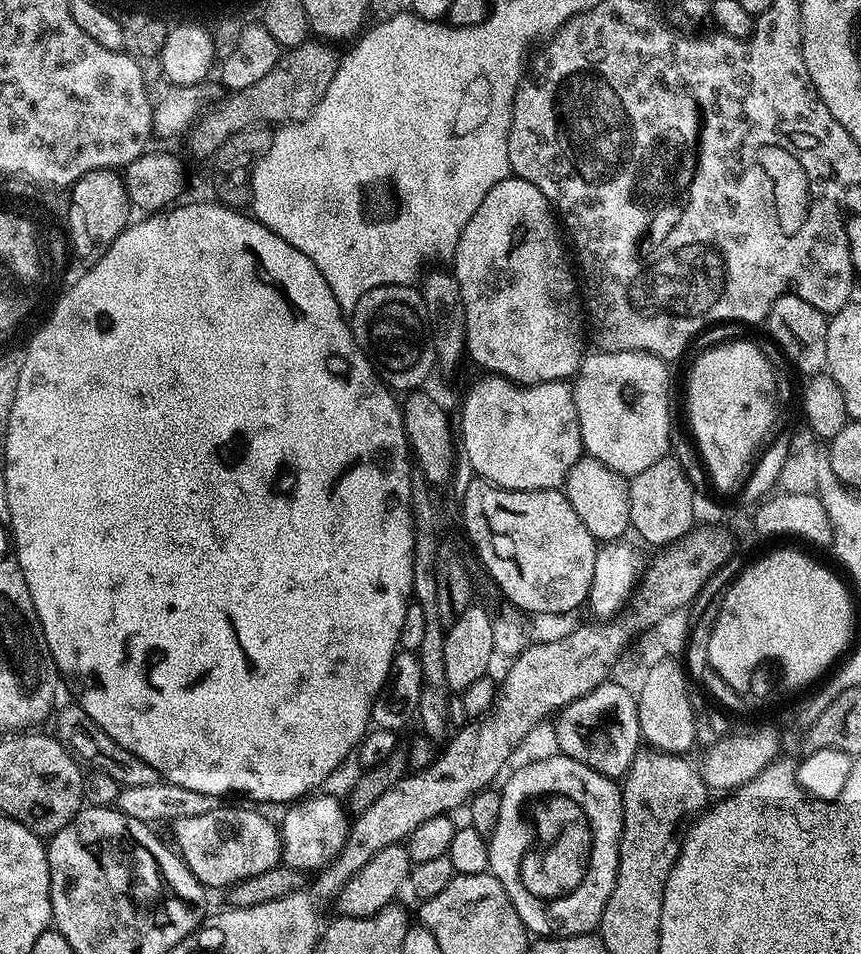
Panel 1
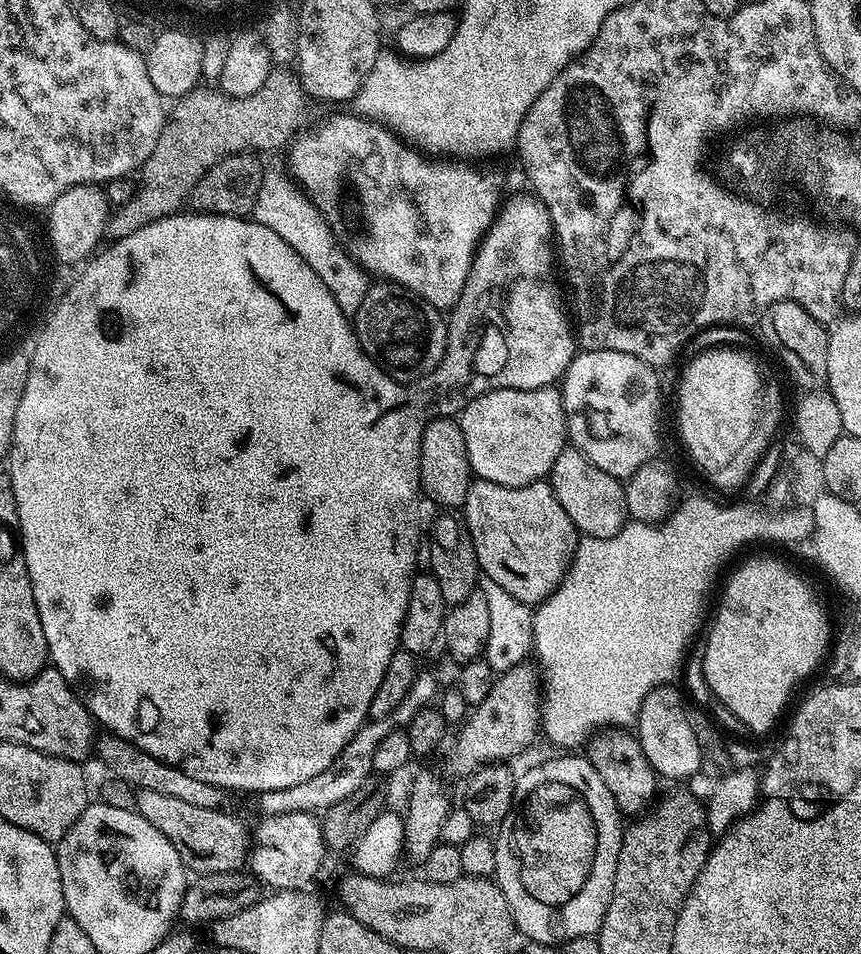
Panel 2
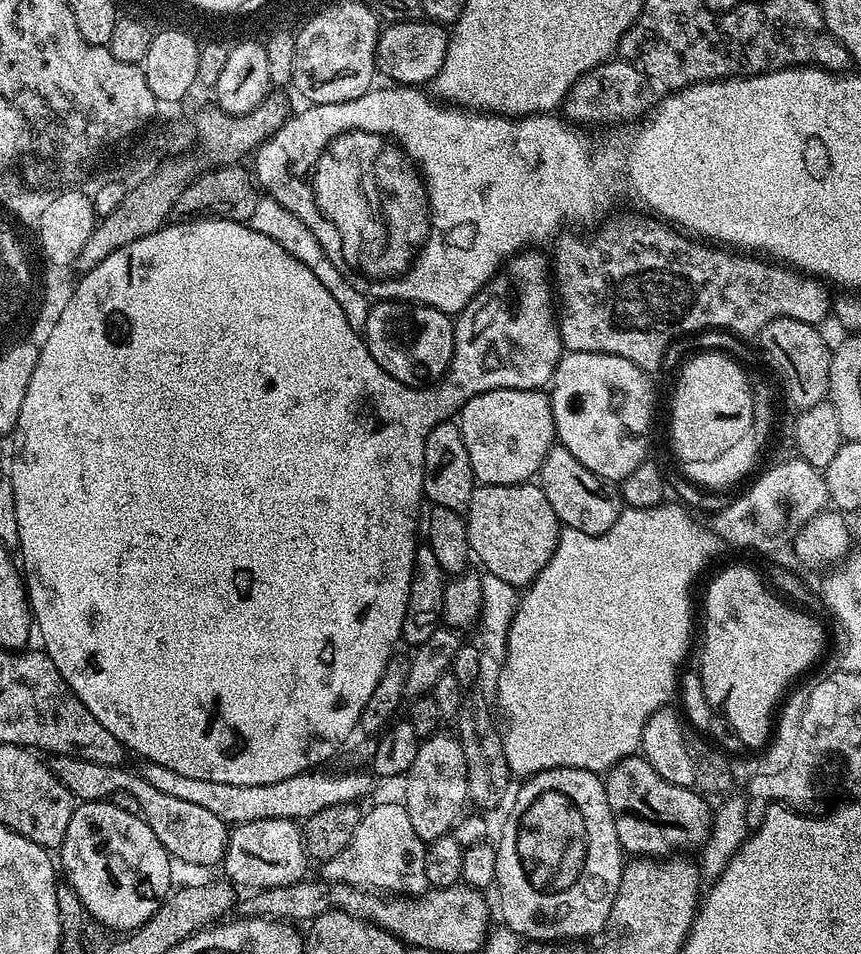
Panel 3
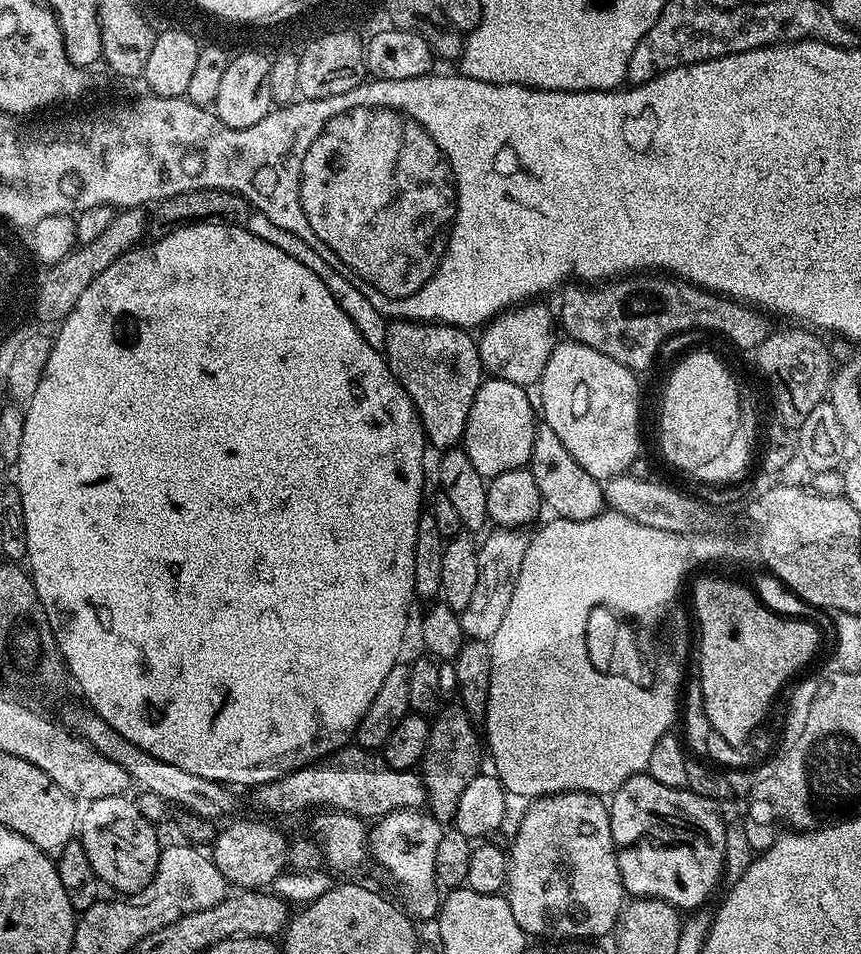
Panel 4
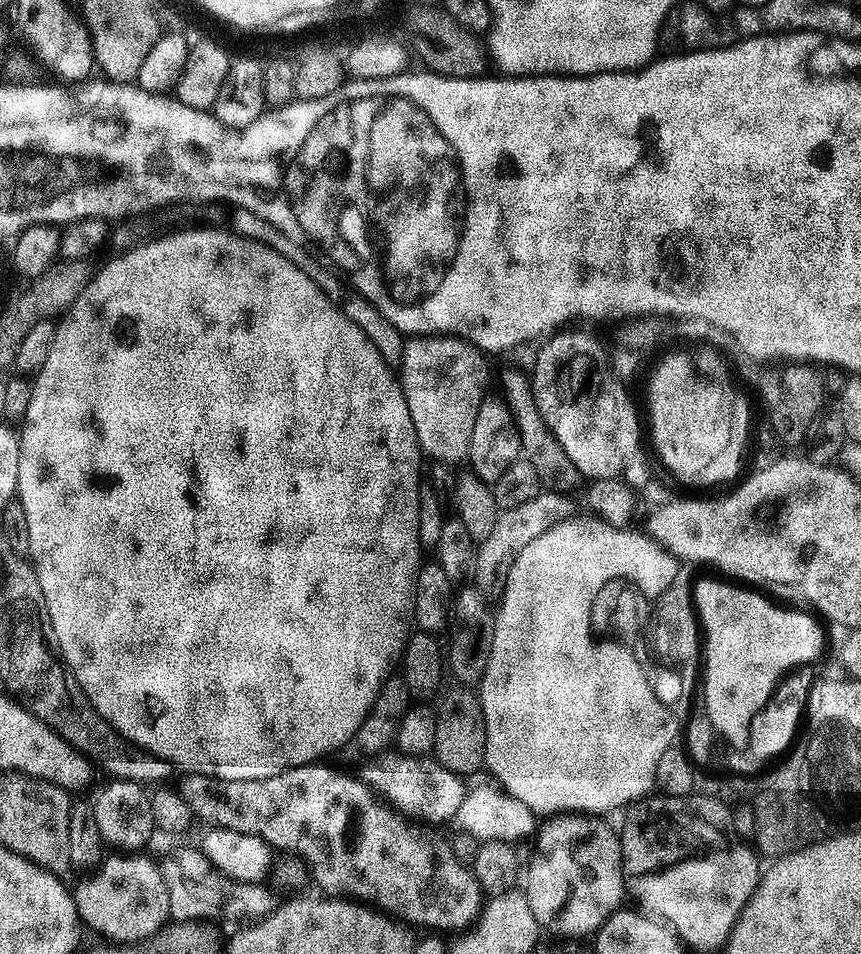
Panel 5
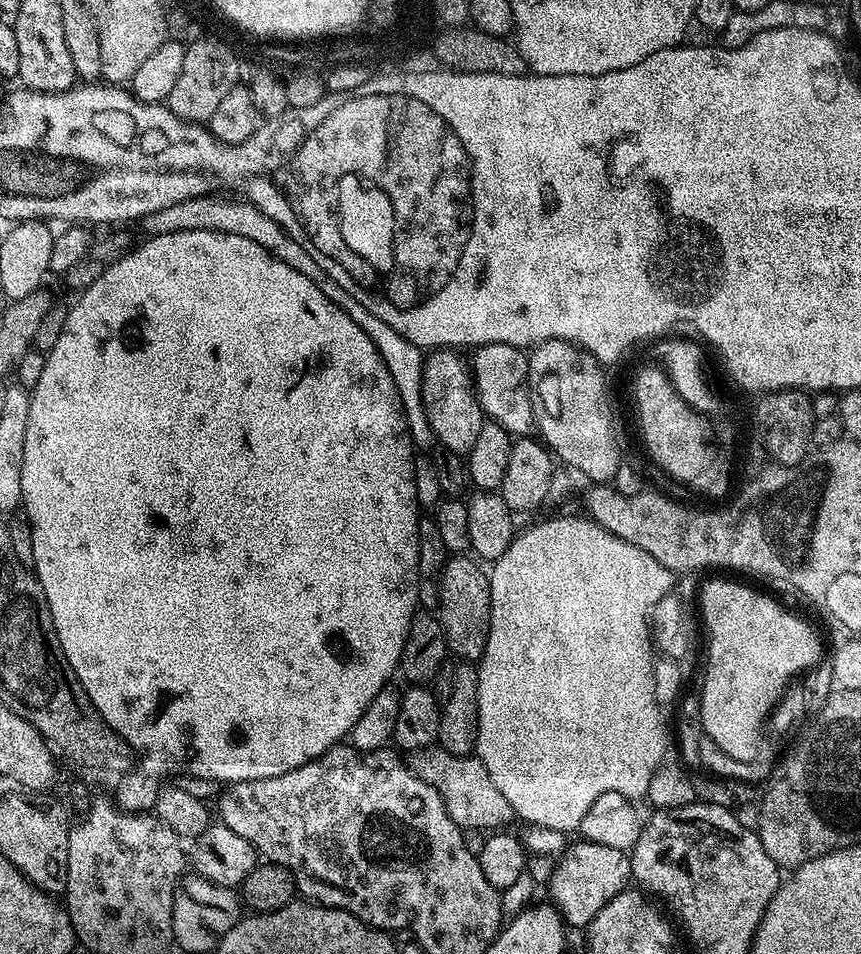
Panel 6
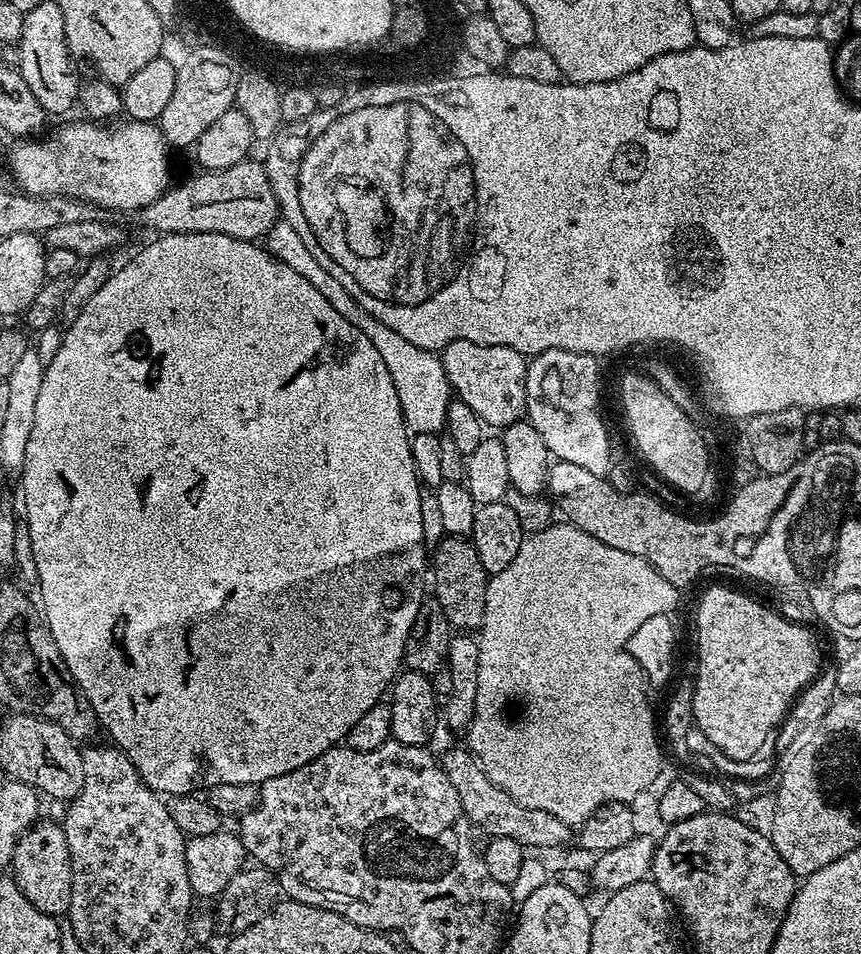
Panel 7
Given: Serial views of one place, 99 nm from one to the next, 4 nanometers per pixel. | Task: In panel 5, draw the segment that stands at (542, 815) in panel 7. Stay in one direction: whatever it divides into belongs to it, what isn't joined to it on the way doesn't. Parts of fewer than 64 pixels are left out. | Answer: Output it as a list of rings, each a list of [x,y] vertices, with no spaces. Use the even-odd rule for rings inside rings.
[[[389,750],[369,760],[372,761],[358,772],[359,779],[387,801],[397,813],[440,824],[443,820],[451,821],[466,798],[465,777],[446,770],[446,766],[442,766],[431,755],[406,756]]]

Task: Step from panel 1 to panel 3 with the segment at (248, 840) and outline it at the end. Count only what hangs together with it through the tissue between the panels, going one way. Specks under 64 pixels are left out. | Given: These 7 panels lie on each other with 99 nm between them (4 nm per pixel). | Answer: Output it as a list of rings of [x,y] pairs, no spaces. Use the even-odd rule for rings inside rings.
[[[55,755],[50,767],[57,778],[72,792],[72,795],[82,802],[102,802],[109,799],[116,791],[126,791],[136,796],[140,806],[139,815],[158,834],[158,842],[168,852],[173,861],[181,860],[184,864],[216,864],[224,859],[224,851],[228,845],[229,825],[222,822],[210,810],[198,806],[194,802],[185,802],[182,798],[171,797],[155,789],[135,771],[128,772],[125,767],[106,766],[92,763],[76,756]]]

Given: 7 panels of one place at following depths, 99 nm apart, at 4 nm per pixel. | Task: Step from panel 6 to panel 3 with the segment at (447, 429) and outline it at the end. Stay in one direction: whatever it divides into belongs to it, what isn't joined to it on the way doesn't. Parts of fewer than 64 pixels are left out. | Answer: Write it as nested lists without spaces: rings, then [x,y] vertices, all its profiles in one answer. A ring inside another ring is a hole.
[[[377,300],[369,307],[368,317],[362,329],[364,345],[369,354],[398,382],[419,385],[421,382],[435,382],[449,371],[454,350],[454,320],[449,313],[439,312],[428,304],[410,304],[407,300]]]

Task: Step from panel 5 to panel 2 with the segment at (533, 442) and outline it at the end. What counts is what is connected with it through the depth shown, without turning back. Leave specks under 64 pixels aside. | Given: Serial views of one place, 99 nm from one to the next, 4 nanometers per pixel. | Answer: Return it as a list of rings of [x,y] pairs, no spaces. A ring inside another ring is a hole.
[[[575,446],[564,447],[562,454],[554,458],[550,483],[558,502],[562,502],[562,510],[566,510],[581,537],[614,538],[629,519],[625,485],[615,476],[606,474],[606,470],[598,470],[598,466],[594,466],[594,462],[590,462],[590,458],[586,458],[586,454],[579,452]]]

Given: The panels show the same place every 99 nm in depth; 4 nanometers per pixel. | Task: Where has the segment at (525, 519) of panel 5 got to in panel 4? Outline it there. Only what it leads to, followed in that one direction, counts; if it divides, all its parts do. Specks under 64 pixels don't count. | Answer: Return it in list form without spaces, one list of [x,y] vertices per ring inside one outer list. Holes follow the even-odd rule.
[[[497,527],[492,531],[496,532],[478,544],[478,586],[474,586],[474,598],[470,598],[470,606],[458,614],[465,637],[485,642],[498,634],[498,626],[502,626],[502,618],[506,618],[506,609],[510,606],[510,598],[514,598],[514,586],[522,570],[522,558],[530,543],[529,537],[524,537],[525,533],[519,528]]]

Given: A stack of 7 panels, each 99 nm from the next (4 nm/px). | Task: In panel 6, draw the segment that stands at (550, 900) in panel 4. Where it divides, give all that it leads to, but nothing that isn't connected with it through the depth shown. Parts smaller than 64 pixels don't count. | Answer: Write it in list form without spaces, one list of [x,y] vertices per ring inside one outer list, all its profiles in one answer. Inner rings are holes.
[[[581,839],[580,844],[569,843],[555,861],[552,879],[546,885],[551,903],[562,915],[565,925],[583,929],[617,894],[625,891],[632,880],[632,862],[627,851],[613,846],[598,845]]]

